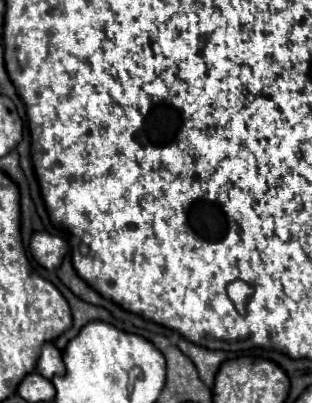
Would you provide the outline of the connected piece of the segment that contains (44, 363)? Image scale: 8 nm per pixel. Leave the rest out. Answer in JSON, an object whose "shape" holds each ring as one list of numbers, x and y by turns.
{"shape":[[46,343,42,347,42,353,40,353,40,359,36,363,36,371,40,375,44,375,46,379,54,377,56,373,64,373,64,363,62,363,62,353,52,345,52,343]]}

